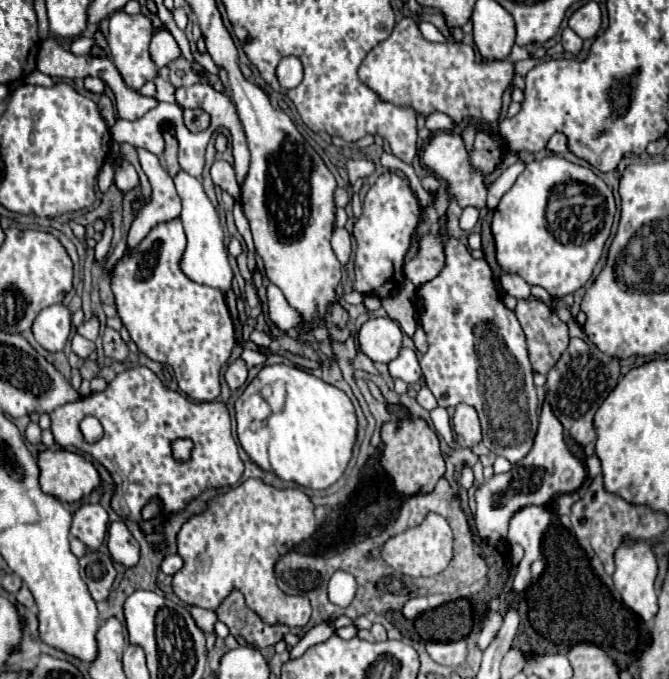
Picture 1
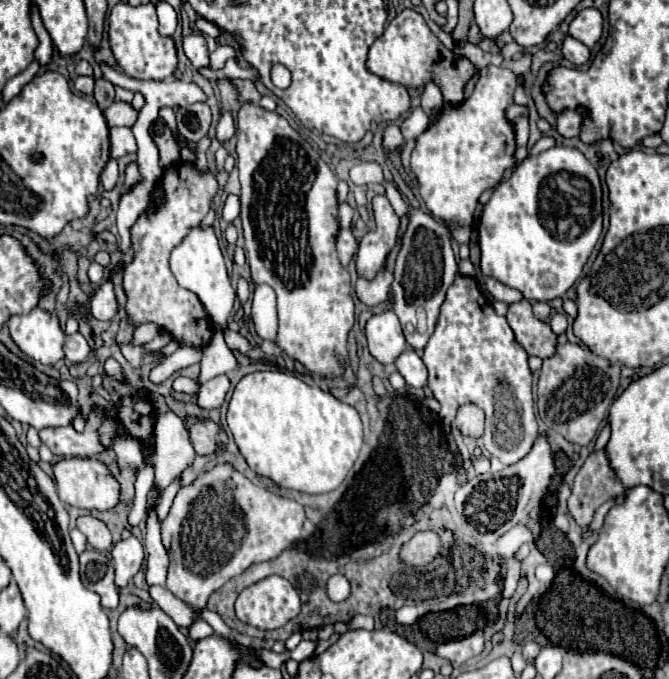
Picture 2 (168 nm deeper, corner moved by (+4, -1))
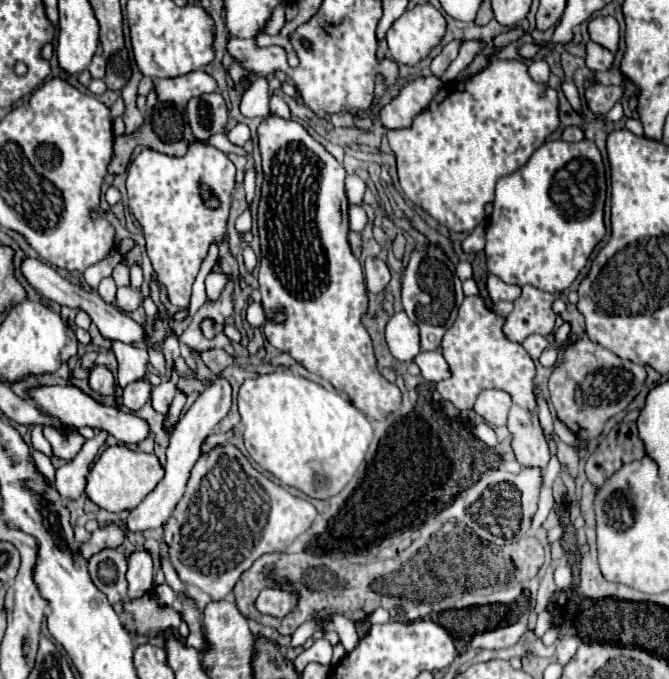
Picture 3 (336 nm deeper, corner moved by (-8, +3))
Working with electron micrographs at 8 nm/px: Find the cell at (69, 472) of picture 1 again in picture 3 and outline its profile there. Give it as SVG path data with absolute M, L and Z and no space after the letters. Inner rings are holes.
M116 444L108 446L102 456L94 462L90 474L88 474L88 484L86 484L86 494L88 498L98 504L100 508L136 508L146 494L150 494L156 484L162 480L164 468L156 454L146 454L140 450L130 450L128 446Z

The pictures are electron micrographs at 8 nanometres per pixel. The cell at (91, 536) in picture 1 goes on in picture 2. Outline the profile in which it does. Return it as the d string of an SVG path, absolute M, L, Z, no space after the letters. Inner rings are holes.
M86 514L86 516L80 516L80 518L76 520L76 528L88 538L88 544L90 544L92 548L96 548L96 550L100 550L100 552L112 548L110 530L108 530L108 526L106 526L102 520L98 520L98 518Z

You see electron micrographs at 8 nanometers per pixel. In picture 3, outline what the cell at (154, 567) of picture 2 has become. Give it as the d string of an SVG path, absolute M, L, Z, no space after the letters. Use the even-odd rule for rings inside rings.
M162 584L156 588L156 598L160 600L160 606L172 606L176 600L176 592L168 584Z

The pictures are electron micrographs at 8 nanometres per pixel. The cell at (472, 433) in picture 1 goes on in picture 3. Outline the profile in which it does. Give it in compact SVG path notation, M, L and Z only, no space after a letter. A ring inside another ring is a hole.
M492 388L492 390L480 392L474 404L474 412L480 414L490 426L502 426L506 424L510 404L512 404L512 398L508 396L508 392Z

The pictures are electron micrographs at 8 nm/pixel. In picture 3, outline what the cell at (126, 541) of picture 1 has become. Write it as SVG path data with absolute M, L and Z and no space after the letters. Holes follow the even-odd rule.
M140 550L134 552L128 558L128 598L136 600L144 594L148 594L152 590L152 576L154 576L154 568L152 568L152 558L148 552Z

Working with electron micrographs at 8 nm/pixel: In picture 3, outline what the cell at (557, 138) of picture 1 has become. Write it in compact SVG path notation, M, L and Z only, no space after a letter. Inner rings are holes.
M592 84L586 88L586 102L588 108L596 114L608 114L608 110L622 98L624 88L622 86L602 86L602 84Z

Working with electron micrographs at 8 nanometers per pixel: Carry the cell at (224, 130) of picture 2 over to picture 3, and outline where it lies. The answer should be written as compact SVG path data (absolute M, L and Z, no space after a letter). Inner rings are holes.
M258 78L254 82L254 86L242 98L242 104L240 104L242 114L248 116L248 118L254 118L254 116L266 118L270 114L268 98L270 98L268 96L268 80L266 78Z

